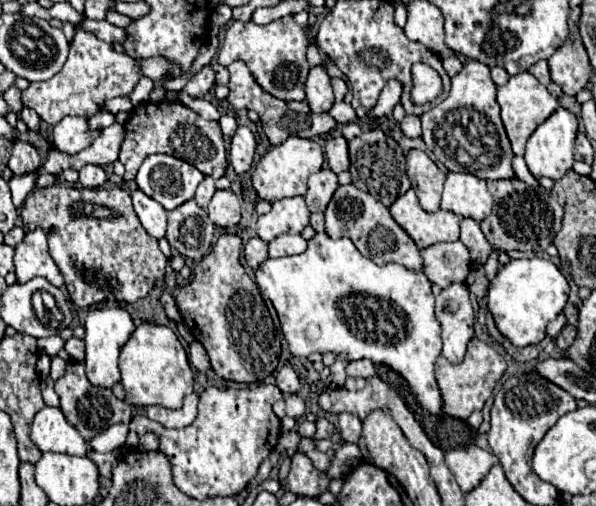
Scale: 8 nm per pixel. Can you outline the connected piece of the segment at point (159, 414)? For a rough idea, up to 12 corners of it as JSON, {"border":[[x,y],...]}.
{"border":[[198,394],[180,410],[150,406],[146,416],[164,428],[186,428],[196,420]]}

